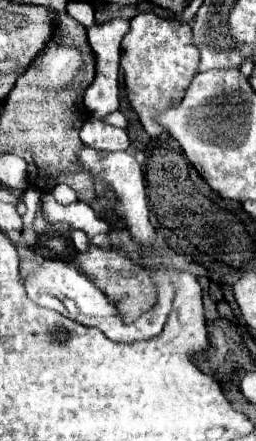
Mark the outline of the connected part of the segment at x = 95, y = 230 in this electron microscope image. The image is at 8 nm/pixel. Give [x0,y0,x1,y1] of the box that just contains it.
[41,190,109,240]

